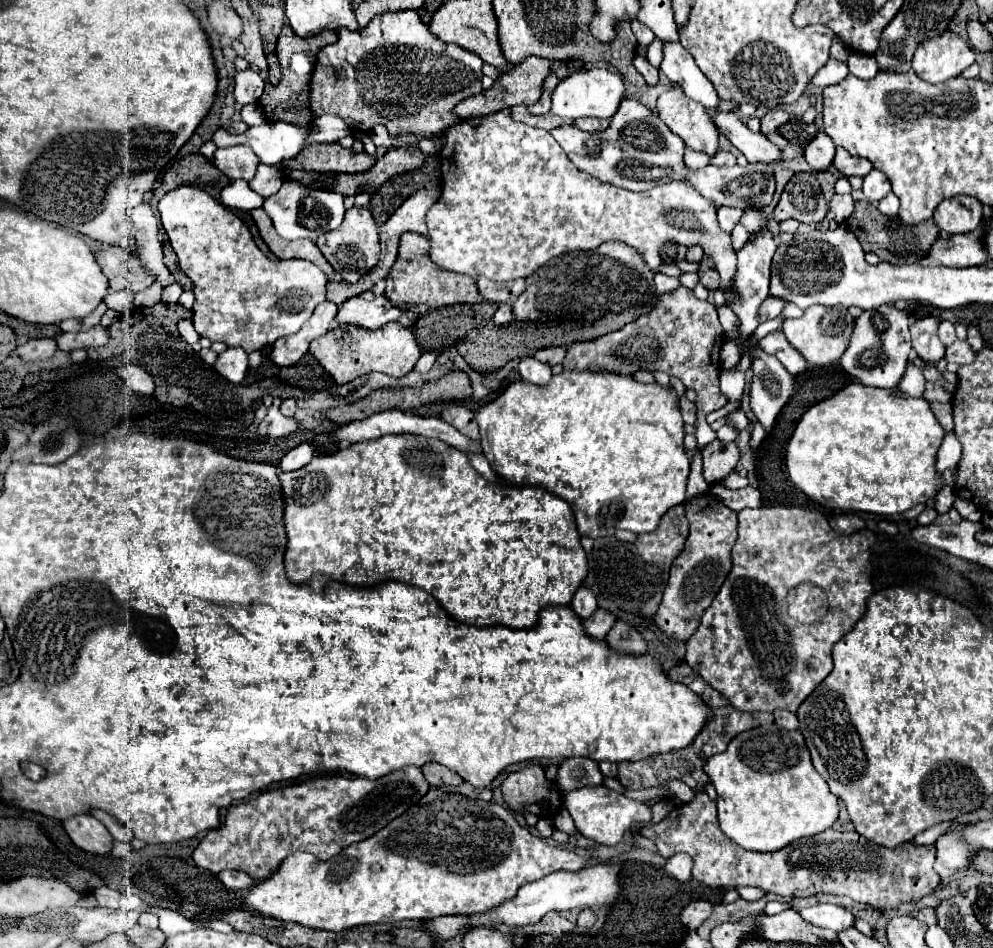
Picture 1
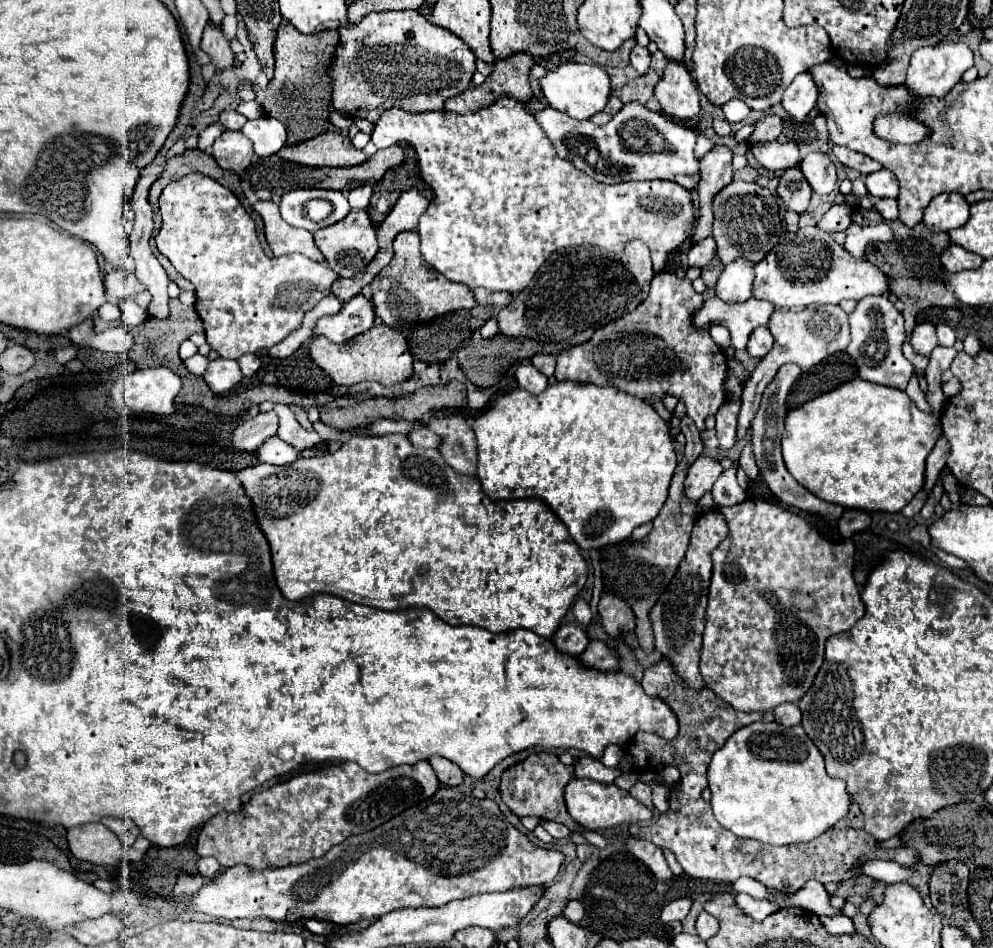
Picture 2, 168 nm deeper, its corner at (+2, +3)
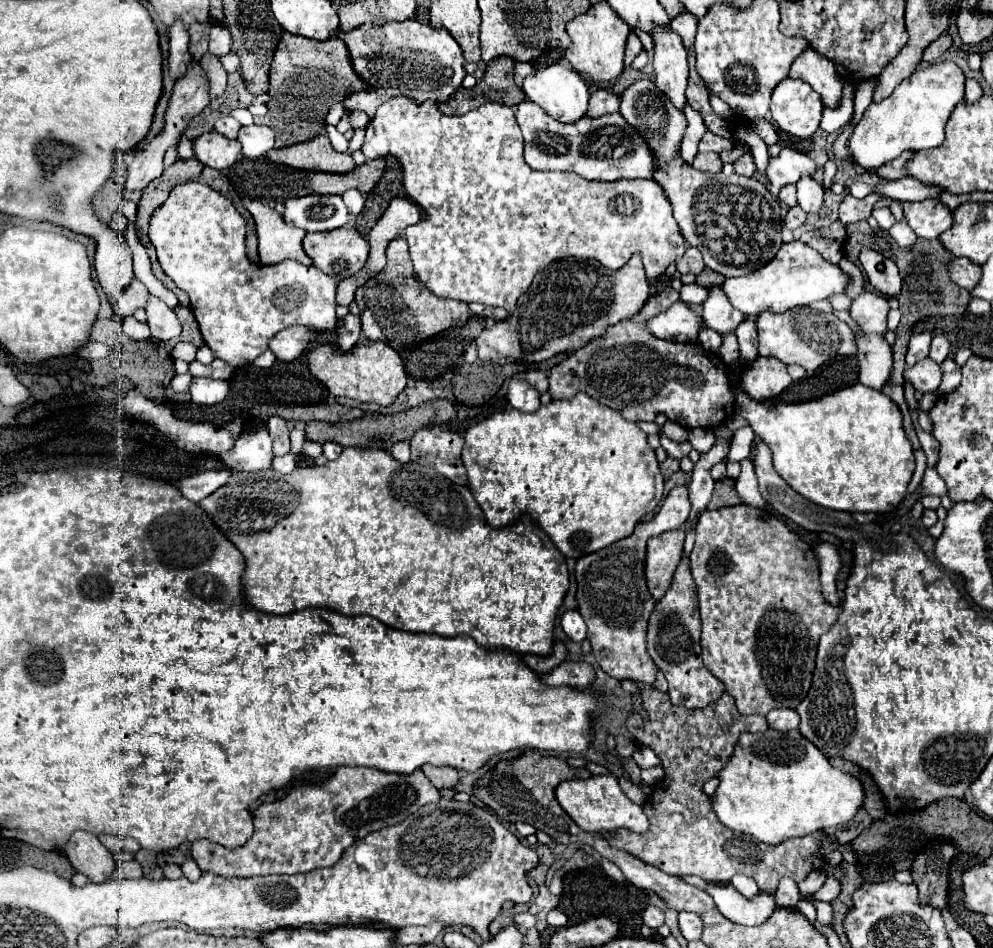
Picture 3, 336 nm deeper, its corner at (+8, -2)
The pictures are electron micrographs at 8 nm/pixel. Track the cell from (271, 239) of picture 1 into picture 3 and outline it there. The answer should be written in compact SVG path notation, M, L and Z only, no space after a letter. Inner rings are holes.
M252 200L246 208L256 222L258 256L262 264L276 264L288 258L306 266L312 264L302 250L302 238L306 236L302 228L286 224L276 210L258 200Z

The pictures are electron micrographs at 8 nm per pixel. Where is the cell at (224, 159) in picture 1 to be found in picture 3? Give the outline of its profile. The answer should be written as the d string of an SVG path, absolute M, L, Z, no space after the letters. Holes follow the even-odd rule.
M214 130L200 134L198 138L192 140L192 144L194 144L194 158L216 170L230 168L240 156L240 142L228 140Z

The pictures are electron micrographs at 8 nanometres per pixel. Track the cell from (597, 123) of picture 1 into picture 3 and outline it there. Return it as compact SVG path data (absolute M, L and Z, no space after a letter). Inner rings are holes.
M600 88L590 96L588 116L604 116L604 114L618 112L618 104L620 104L620 98L616 94L606 92L606 90Z

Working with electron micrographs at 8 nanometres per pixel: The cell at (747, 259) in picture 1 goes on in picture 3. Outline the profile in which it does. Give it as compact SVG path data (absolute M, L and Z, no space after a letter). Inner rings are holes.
M716 286L710 290L708 300L704 302L702 318L708 328L712 328L720 336L724 336L724 334L736 330L736 326L744 320L744 314L740 314L736 308L732 308L726 294Z

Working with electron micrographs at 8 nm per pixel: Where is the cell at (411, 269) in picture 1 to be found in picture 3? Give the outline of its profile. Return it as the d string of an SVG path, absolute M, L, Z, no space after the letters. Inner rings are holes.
M396 238L390 242L386 268L376 278L370 278L364 286L356 290L356 304L362 310L360 314L362 334L372 342L376 340L386 342L396 352L412 348L448 328L464 326L470 318L468 304L438 298L432 292L428 292L424 284L420 284L420 280L414 274L412 260L408 254L408 244L404 238Z

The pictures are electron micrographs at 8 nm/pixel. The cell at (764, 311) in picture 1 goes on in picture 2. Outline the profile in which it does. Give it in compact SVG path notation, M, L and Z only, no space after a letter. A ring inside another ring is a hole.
M718 297L706 299L704 307L694 315L696 327L710 327L710 325L726 325L732 335L732 345L742 351L746 349L750 333L760 327L768 325L770 315L774 313L774 305L766 301L758 301L750 297L744 303L724 303Z

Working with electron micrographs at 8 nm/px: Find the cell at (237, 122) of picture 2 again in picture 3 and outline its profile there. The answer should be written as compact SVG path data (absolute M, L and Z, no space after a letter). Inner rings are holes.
M224 116L224 118L220 118L220 120L214 124L214 130L220 132L222 136L226 136L228 140L234 140L234 138L238 136L240 124L238 124L232 116Z

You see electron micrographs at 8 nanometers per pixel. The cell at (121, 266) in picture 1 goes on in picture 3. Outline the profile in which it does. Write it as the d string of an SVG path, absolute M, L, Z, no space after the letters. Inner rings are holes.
M134 280L134 282L128 286L128 292L124 292L124 296L120 296L120 298L114 302L114 312L116 312L118 316L132 316L138 308L144 308L146 298L148 298L148 290L144 288L142 282Z

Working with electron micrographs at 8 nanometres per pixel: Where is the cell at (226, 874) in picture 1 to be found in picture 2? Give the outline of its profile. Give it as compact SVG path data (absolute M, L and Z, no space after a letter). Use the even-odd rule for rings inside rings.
M206 857L206 859L200 859L200 861L198 861L198 871L200 871L200 875L204 875L204 877L208 877L208 879L214 879L222 869L224 869L224 867L222 867L214 857Z

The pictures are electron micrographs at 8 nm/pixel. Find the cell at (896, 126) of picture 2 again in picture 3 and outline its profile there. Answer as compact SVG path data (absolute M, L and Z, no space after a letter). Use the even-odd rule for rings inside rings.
M940 62L926 68L918 68L900 82L892 96L880 104L870 104L862 120L854 126L846 146L852 156L852 164L872 174L886 162L898 158L904 150L936 148L944 140L944 126L956 108L964 100L964 74L954 62Z

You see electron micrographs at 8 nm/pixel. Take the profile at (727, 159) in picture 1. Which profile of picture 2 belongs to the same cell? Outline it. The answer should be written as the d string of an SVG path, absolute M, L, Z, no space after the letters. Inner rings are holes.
M714 145L700 159L700 217L692 245L698 245L712 233L714 223L714 197L732 181L732 151L726 145Z

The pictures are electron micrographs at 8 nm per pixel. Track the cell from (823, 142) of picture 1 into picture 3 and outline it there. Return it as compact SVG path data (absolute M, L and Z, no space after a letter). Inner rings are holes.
M804 176L802 180L798 180L796 188L798 188L800 208L804 212L816 216L822 210L822 204L824 204L824 188L810 176Z

